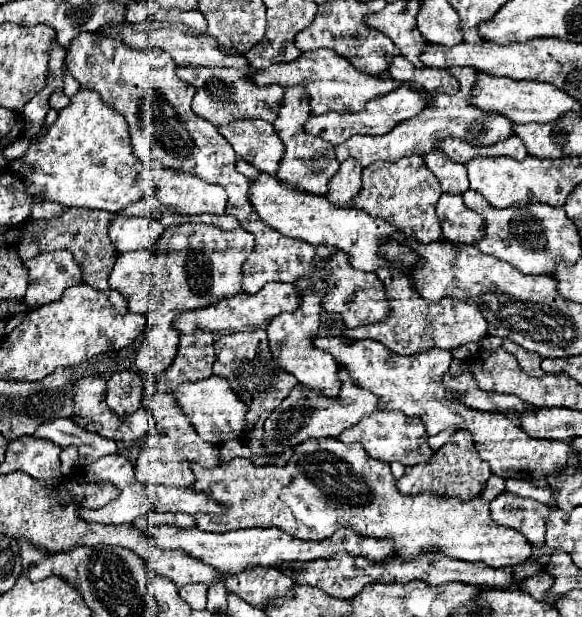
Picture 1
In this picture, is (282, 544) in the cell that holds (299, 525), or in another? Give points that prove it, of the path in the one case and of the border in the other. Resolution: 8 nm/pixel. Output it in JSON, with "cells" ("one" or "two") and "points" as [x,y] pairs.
{"cells":"two","points":[[229,532],[254,527],[275,527],[296,539],[322,541],[322,539],[331,537],[338,529],[351,528],[351,530],[354,530]]}

